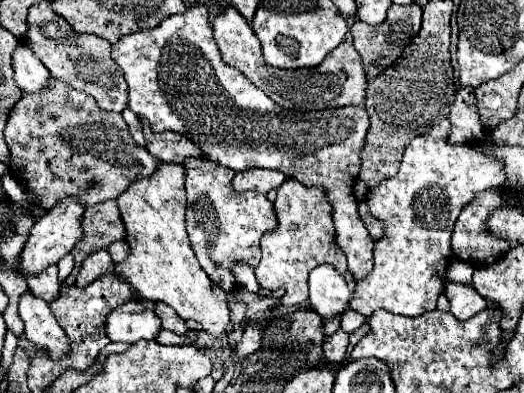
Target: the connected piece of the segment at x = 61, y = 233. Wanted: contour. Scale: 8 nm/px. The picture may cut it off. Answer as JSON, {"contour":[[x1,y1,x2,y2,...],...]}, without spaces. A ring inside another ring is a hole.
{"contour":[[66,197,52,211,48,211,42,219,38,219,34,223,34,227,30,229,28,241,22,249,22,261,20,261,18,273,22,273,24,277,40,275,44,269,58,263,66,253,70,253,72,247,76,245,76,241,82,237,82,229,80,229,82,215,84,215,84,205,80,205,80,201,76,201,76,197]]}

